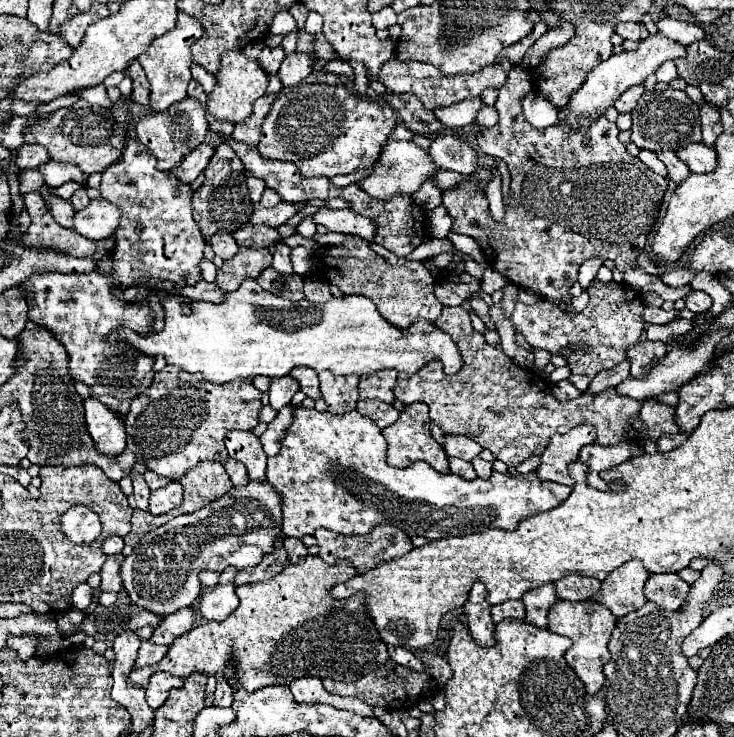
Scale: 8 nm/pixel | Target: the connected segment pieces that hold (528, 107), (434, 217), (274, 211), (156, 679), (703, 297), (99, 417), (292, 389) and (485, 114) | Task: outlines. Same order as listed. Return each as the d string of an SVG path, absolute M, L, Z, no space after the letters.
M534 88L522 98L522 112L524 118L538 130L548 128L552 124L550 120L558 120L558 108L550 106L544 96L534 92Z
M440 204L434 212L430 212L430 234L432 238L446 238L448 232L452 230L452 218L446 210L444 204Z
M280 202L276 204L274 208L262 208L262 206L256 206L252 216L250 216L250 224L266 224L266 226L280 226L284 224L290 216L294 216L296 212L300 212L306 204L302 202L300 208L296 208L296 204L286 204L286 202Z
M166 672L152 674L150 684L146 688L146 700L148 700L148 704L156 710L158 706L164 704L164 700L168 698L168 692L172 688L178 688L178 686L182 686L182 678L176 678L176 676L166 674Z
M690 290L690 294L684 300L686 308L692 312L708 312L712 306L712 298L702 290Z
M88 398L84 402L86 408L86 428L96 442L96 448L102 454L120 454L126 446L124 436L124 418L118 416L112 408L100 404L100 400Z
M284 376L284 378L272 380L270 390L268 390L268 394L270 394L270 406L274 410L280 410L280 408L288 406L290 400L292 400L292 396L298 390L300 390L300 386L298 386L298 382L292 376Z
M482 106L474 118L476 126L494 126L498 122L498 112L494 106Z

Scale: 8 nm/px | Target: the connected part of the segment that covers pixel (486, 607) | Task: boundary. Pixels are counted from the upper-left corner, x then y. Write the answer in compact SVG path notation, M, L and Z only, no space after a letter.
M474 582L466 604L462 606L468 616L468 628L474 640L482 646L492 646L494 638L494 622L490 618L490 604L486 602L486 588L482 582Z

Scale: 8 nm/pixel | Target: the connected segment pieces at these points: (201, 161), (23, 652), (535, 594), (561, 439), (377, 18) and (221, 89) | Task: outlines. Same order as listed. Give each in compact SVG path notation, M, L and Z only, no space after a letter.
M200 144L198 148L194 148L192 152L188 152L184 158L182 158L182 164L178 168L172 168L168 174L174 174L178 180L182 182L194 182L196 176L208 166L210 158L214 154L214 148L208 146L208 144Z
M10 636L8 646L14 648L22 660L28 660L30 656L34 656L34 650L36 650L30 636Z
M542 584L542 588L534 588L522 596L522 602L526 606L526 622L538 626L538 628L548 628L548 610L558 602L558 594L554 584Z
M576 426L568 434L554 434L540 456L540 466L536 468L536 474L542 480L572 486L572 478L568 476L568 464L578 458L582 446L592 444L596 440L594 434L596 432L592 426Z
M382 8L372 14L372 24L374 28L390 28L396 24L396 12L392 8Z
M240 50L226 52L226 54L222 54L222 66L216 76L216 86L214 86L212 94L208 94L206 108L212 118L238 124L238 122L246 120L246 116L252 114L252 104L256 98L264 96L266 86L268 86L268 74L260 68L258 62L248 60Z

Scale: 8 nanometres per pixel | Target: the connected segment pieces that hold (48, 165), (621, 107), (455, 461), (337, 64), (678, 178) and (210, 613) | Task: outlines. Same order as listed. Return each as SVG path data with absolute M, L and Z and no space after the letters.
M48 160L42 166L38 166L38 172L44 176L44 182L50 188L58 188L68 180L78 180L78 182L82 182L86 186L86 176L74 164L60 164L60 162Z
M636 86L636 88L628 88L616 102L614 102L614 108L620 112L620 114L624 114L624 112L632 112L634 110L634 106L636 106L636 102L640 100L640 96L642 96L642 92L644 92L644 88L642 86Z
M448 456L448 464L450 464L450 474L462 476L462 478L476 478L476 472L474 472L470 462L464 462L460 458L450 458Z
M332 60L326 63L324 66L325 71L333 74L343 74L346 75L348 79L354 81L355 75L351 66L342 60Z
M658 152L658 158L666 164L666 168L668 168L668 178L672 180L672 182L676 182L676 184L680 184L682 180L686 180L688 176L690 176L690 170L686 168L686 164L682 162L682 160L678 160L678 156L676 156L676 152Z
M226 568L214 588L202 588L200 614L206 620L226 620L238 606L238 596L234 592L236 568Z

